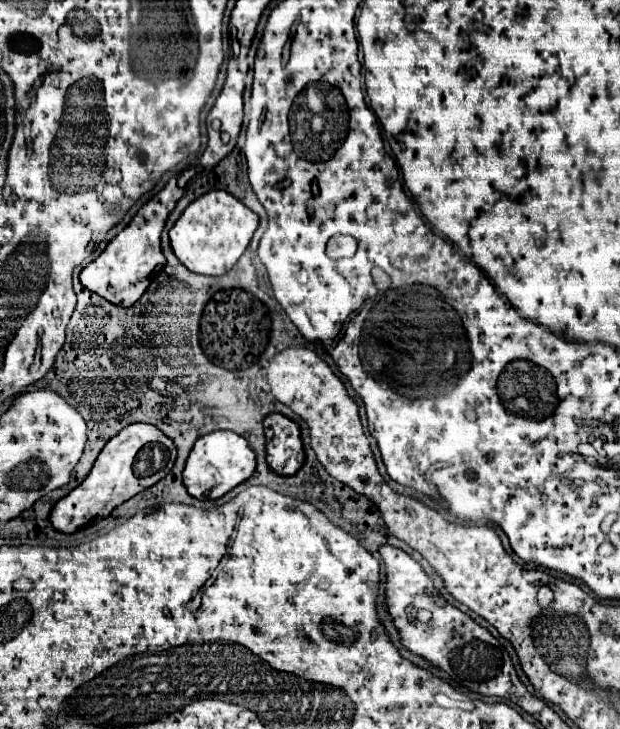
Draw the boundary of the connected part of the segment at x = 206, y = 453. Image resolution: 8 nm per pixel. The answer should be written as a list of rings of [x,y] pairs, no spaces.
[[[213,431],[209,435],[203,435],[201,439],[195,441],[185,471],[183,471],[183,481],[187,491],[197,497],[197,499],[219,499],[225,493],[229,493],[233,487],[239,483],[247,481],[255,473],[257,461],[255,453],[249,447],[247,439],[233,433],[233,431]]]

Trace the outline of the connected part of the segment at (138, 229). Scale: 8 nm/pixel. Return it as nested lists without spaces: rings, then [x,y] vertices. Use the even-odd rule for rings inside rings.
[[[169,179],[159,195],[145,203],[131,219],[131,223],[109,241],[103,253],[81,271],[81,285],[119,307],[131,307],[149,287],[153,273],[165,265],[165,257],[161,251],[161,231],[167,215],[175,205],[175,185],[171,185]]]

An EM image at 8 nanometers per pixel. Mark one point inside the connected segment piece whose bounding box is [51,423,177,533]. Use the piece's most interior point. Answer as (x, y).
(114, 478)

